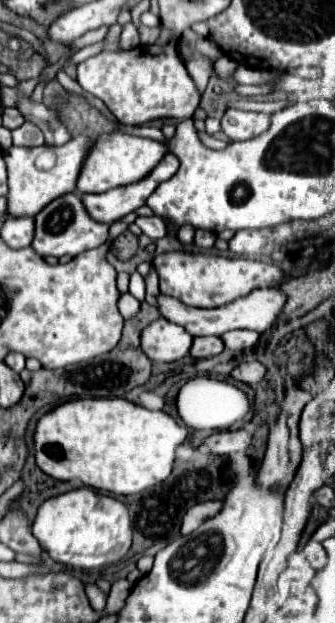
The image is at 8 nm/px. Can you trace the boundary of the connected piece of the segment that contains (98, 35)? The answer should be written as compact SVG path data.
M102 26L102 28L90 30L90 32L86 32L84 36L80 36L78 40L74 40L74 42L70 44L70 48L78 48L78 50L80 50L80 48L84 48L84 46L90 46L90 44L94 44L94 42L104 40L106 34L108 34L108 26Z

